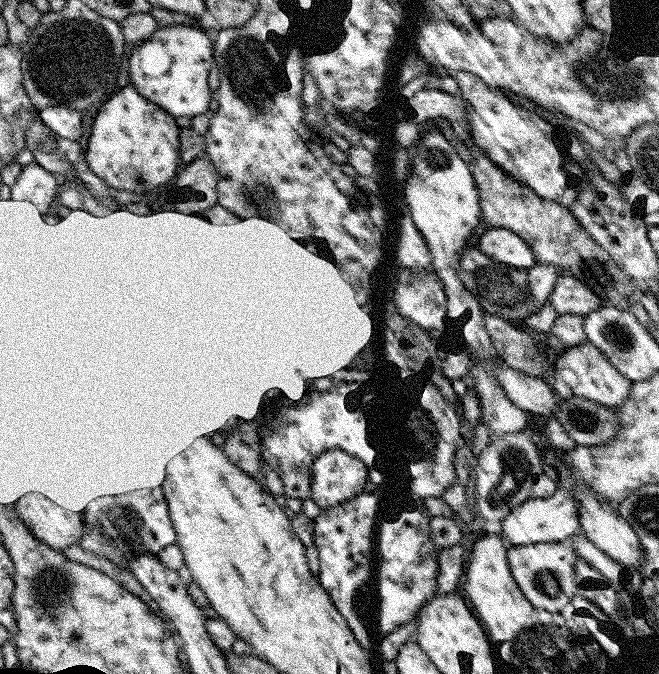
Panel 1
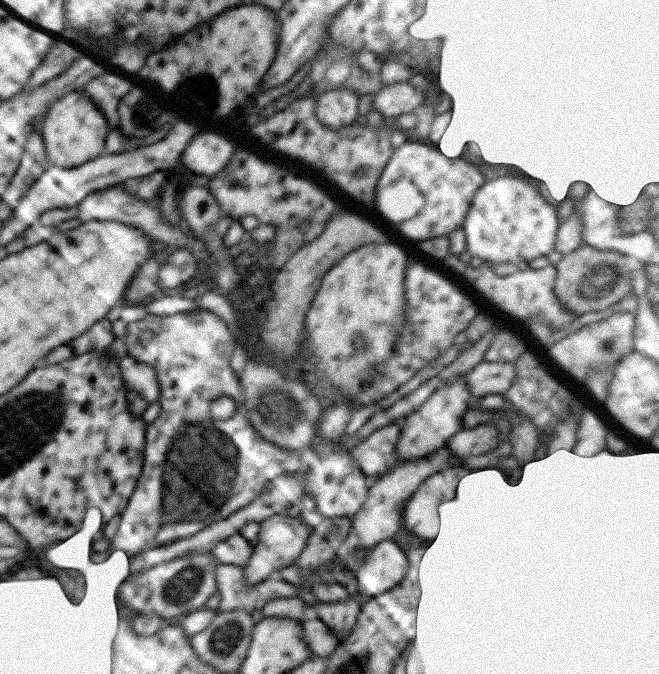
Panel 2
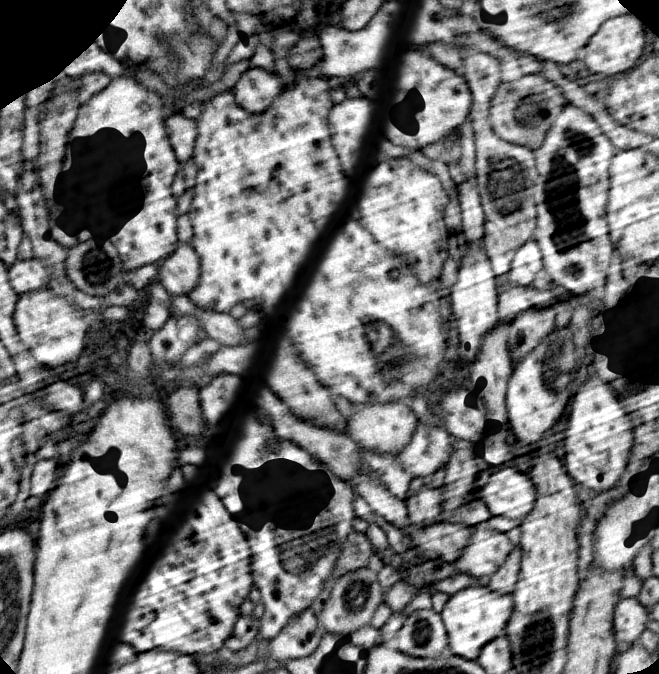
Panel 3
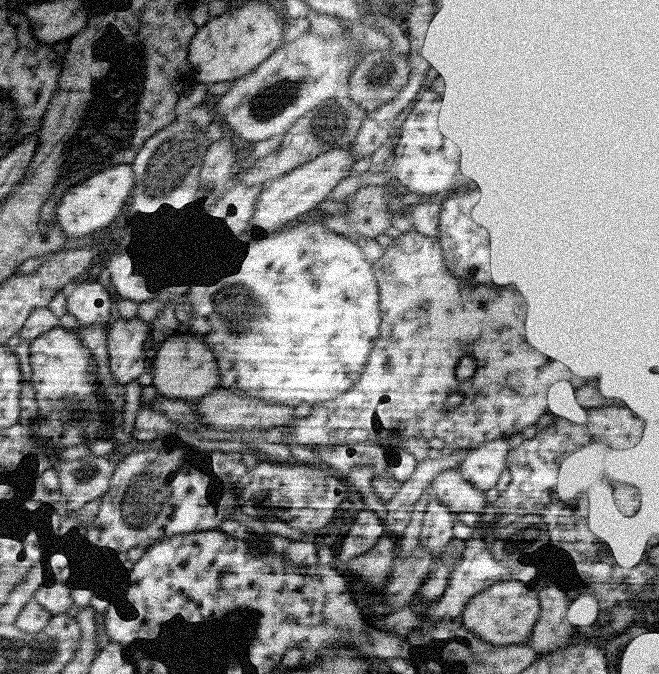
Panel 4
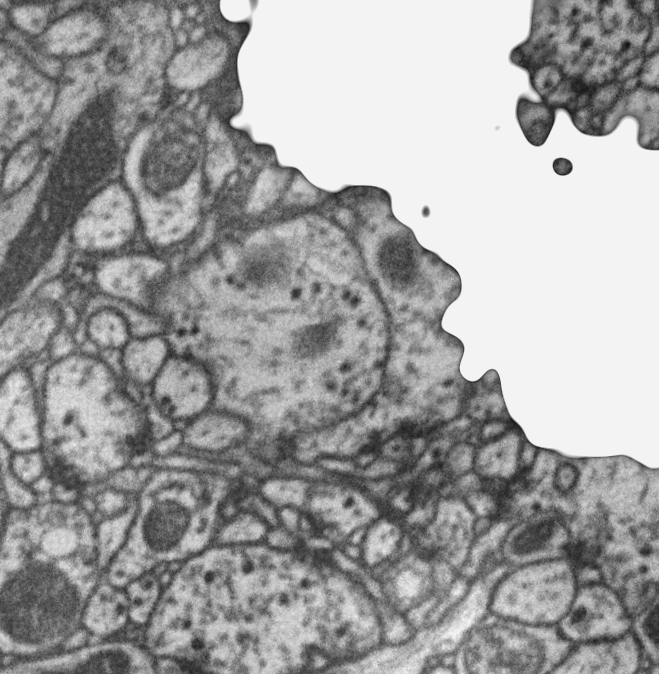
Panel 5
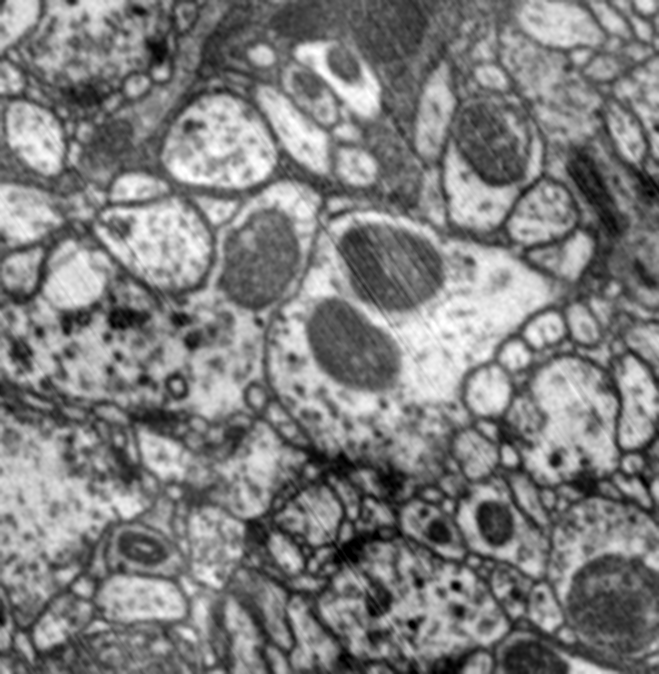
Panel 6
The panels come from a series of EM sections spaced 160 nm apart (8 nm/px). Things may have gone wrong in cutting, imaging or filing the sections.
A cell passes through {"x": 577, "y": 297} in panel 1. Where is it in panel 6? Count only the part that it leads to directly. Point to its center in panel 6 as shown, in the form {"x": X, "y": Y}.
{"x": 563, "y": 422}

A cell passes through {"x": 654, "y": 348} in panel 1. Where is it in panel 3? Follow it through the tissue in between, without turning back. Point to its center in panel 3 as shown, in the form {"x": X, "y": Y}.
{"x": 495, "y": 659}

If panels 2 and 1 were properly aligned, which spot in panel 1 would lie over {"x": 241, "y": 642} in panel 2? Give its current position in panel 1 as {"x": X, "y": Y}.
{"x": 574, "y": 397}

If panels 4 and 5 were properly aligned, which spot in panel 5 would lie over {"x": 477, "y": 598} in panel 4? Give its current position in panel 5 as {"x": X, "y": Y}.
{"x": 512, "y": 582}

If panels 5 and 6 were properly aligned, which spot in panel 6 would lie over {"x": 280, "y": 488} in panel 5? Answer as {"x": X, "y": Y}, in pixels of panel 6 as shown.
{"x": 378, "y": 488}

